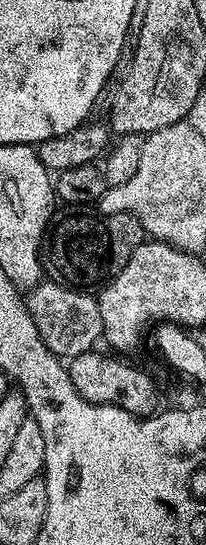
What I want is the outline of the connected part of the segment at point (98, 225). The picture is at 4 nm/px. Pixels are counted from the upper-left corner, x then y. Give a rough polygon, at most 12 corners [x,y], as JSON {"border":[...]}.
{"border":[[56,212],[39,260],[58,285],[95,291],[145,234],[132,213]]}

